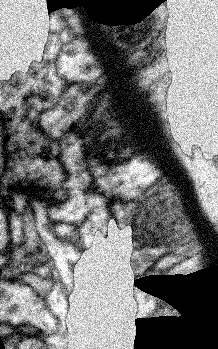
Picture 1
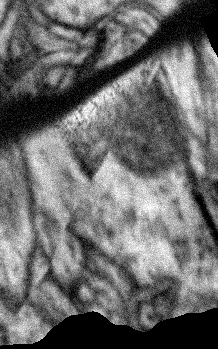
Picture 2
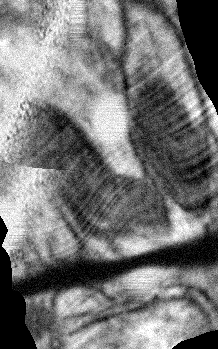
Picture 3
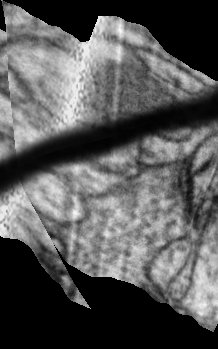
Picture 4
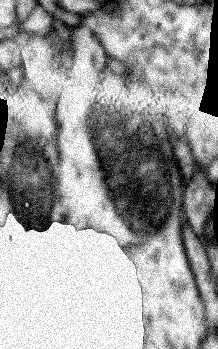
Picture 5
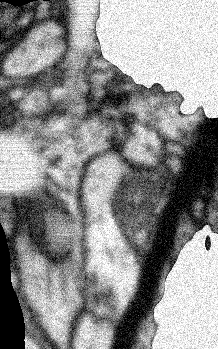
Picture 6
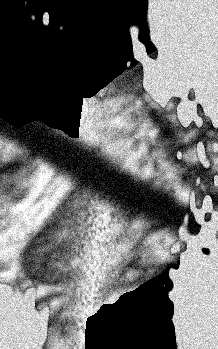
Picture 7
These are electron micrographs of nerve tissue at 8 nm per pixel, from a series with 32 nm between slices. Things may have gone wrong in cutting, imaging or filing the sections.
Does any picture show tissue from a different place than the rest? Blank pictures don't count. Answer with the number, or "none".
none

